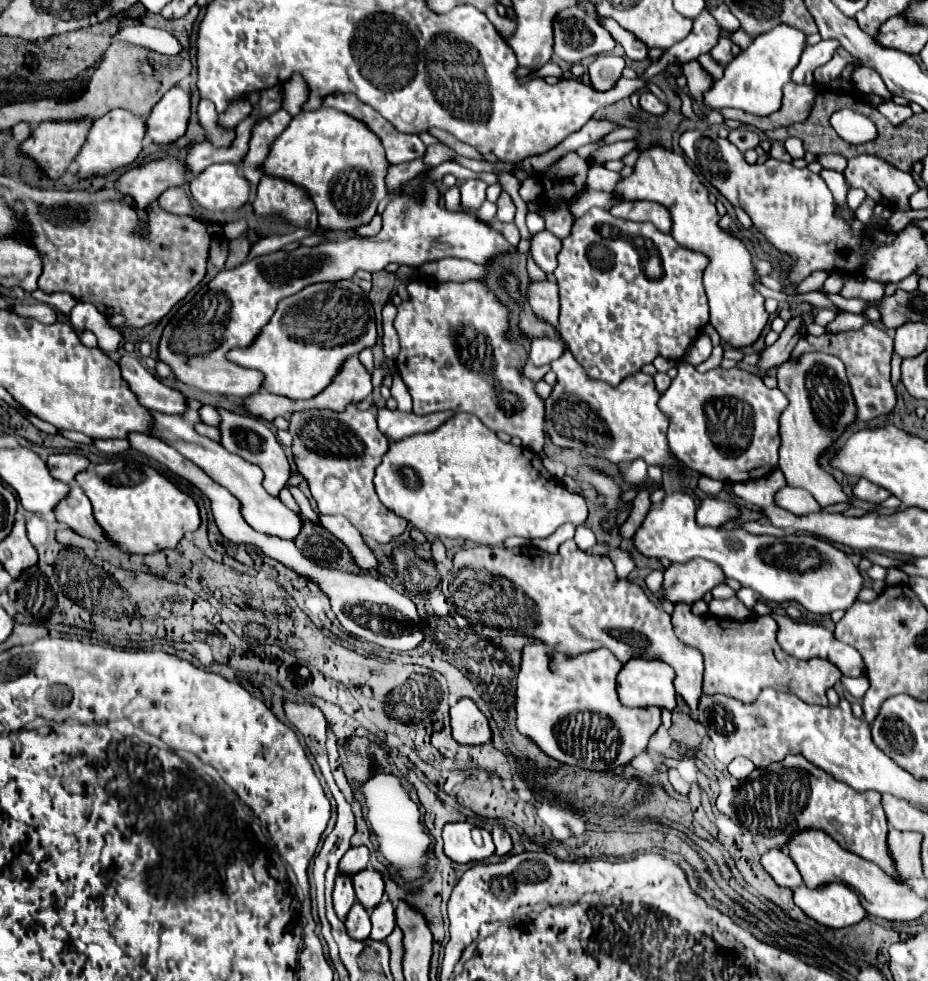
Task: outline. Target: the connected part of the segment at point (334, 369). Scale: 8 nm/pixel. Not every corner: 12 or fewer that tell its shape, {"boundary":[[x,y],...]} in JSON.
{"boundary":[[354,281],[282,299],[252,347],[228,359],[264,389],[310,399],[374,347]]}

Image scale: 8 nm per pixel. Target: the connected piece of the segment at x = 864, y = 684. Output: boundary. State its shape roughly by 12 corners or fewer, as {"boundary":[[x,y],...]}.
{"boundary":[[866,675],[856,679],[842,677],[844,689],[862,699],[870,687]]}

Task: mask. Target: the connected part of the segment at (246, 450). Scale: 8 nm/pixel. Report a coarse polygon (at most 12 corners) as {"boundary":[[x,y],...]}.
{"boundary":[[218,409],[220,443],[260,465],[278,495],[288,459],[260,417]]}

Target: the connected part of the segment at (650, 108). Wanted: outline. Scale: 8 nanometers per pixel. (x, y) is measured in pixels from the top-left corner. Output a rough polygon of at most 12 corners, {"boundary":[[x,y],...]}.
{"boundary":[[650,91],[640,95],[642,111],[650,115],[664,115],[666,103]]}

